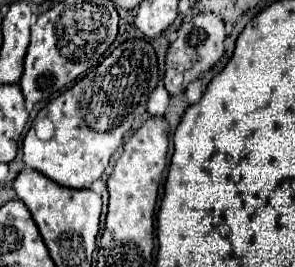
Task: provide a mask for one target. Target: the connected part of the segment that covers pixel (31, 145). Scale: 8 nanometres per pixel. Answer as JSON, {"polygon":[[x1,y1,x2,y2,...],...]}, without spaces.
{"polygon":[[129,39,121,43,113,53,93,71,89,71,83,79,79,79,69,91,61,93,57,99,47,103,34,120,33,126,36,130,29,129,23,139,23,161,27,167,43,173,57,185,69,187,69,189,87,189,93,181,97,181,105,167,109,165,111,155,121,147,125,133,133,127,135,119,141,117,147,111,147,99,151,91,159,83,159,67,155,49,145,39]]}

